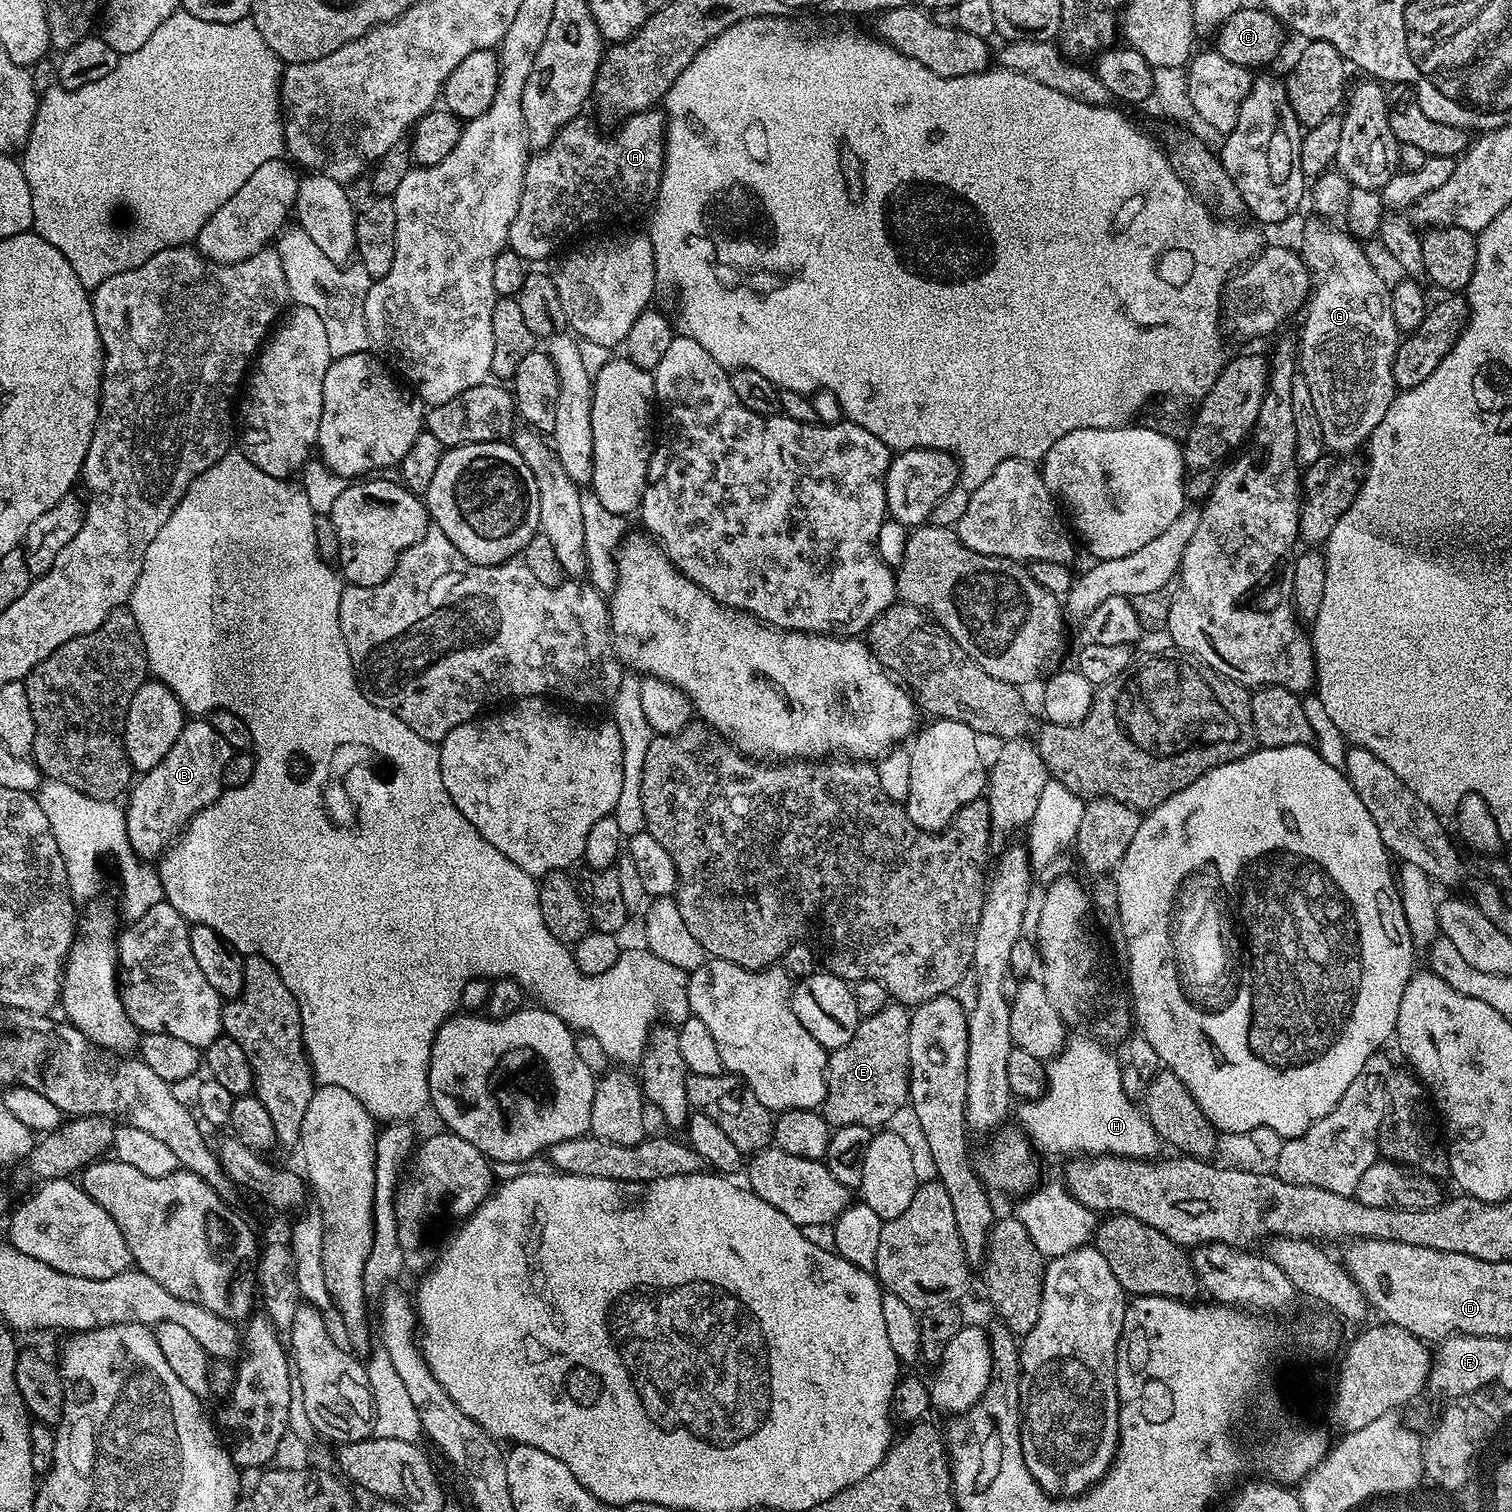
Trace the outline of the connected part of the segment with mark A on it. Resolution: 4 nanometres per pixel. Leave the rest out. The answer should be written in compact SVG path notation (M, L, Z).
M649 110L646 112L634 112L631 116L623 121L624 124L617 130L613 136L603 136L596 129L596 124L592 120L587 120L587 115L581 114L575 116L566 126L562 126L562 130L556 132L556 137L550 142L550 146L539 149L529 159L524 166L524 185L522 186L522 198L518 202L518 214L514 214L514 222L510 222L508 227L507 247L511 251L517 252L525 262L533 262L532 260L544 260L547 256L552 256L564 243L567 242L568 236L572 236L575 232L580 232L583 228L588 228L591 224L599 222L603 216L620 216L629 208L630 211L636 212L639 208L647 209L649 205L655 201L656 191L660 189L660 179L664 173L664 134L666 131L666 116L663 111Z

